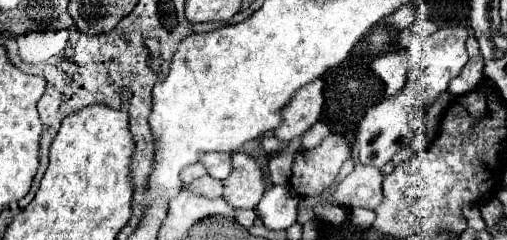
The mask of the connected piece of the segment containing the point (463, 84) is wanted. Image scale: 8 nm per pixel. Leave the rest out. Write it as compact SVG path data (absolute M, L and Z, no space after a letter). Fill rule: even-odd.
M470 36L466 40L466 52L468 52L468 62L466 66L462 68L460 76L452 82L450 86L450 92L452 94L462 94L466 96L468 92L476 90L476 86L480 84L480 80L484 78L482 76L482 56L478 54L478 42L474 40L474 36ZM462 90L462 92L460 92Z

